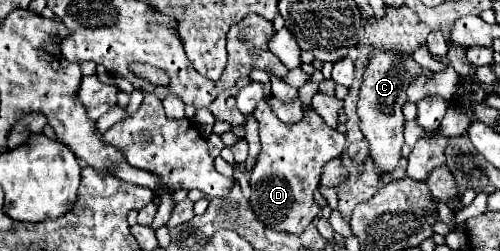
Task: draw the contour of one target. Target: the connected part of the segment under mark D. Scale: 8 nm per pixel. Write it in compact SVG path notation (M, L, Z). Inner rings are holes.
M266 100L256 106L254 116L260 122L262 150L250 174L250 206L262 224L280 232L300 234L320 214L314 190L320 184L324 164L346 148L346 136L326 126L312 106L308 106L304 118L296 124L280 122Z

